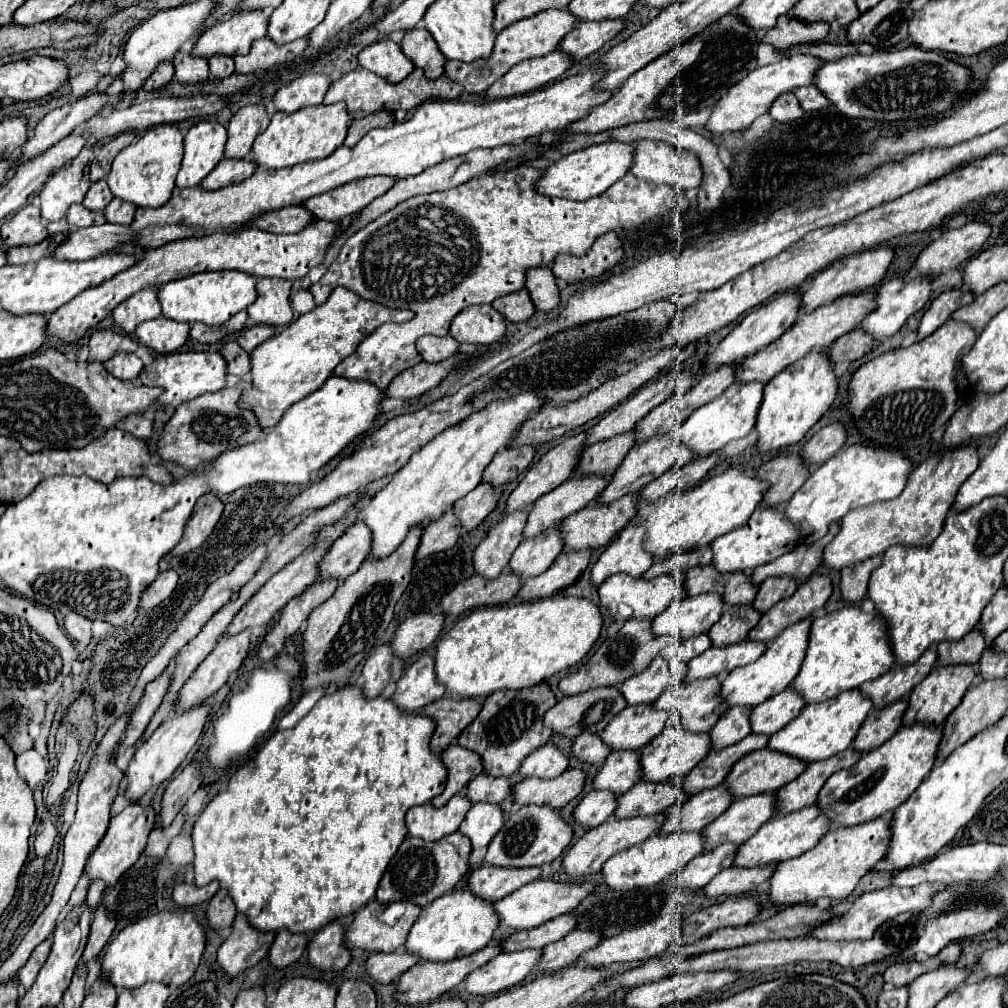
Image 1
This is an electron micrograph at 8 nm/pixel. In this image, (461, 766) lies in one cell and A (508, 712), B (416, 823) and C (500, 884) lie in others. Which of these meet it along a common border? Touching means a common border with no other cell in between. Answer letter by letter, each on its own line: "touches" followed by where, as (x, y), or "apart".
A: touches (473, 751)
B: touches (447, 802)
C: apart

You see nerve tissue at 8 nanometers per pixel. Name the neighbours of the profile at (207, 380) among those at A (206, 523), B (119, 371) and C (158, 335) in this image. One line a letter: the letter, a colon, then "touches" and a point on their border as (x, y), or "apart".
A: apart
B: touches (139, 373)
C: touches (166, 353)

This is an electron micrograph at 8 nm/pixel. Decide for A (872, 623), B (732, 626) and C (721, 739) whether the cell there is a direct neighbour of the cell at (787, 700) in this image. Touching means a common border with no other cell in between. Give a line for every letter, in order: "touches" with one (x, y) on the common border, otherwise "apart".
A: touches (799, 693)
B: apart
C: touches (749, 720)

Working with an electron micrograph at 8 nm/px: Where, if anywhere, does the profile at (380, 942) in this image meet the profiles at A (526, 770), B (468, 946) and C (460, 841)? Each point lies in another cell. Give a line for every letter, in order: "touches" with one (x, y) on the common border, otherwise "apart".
A: apart
B: touches (411, 927)
C: touches (415, 903)

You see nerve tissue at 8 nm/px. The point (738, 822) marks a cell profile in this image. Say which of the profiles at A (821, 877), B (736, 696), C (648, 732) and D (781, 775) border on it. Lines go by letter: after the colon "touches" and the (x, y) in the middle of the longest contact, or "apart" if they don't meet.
A: apart
B: apart
C: apart
D: touches (755, 794)

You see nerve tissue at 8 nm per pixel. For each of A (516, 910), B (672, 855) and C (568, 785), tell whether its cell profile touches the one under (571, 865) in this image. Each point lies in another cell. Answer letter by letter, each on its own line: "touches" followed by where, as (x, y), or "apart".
A: touches (577, 880)
B: touches (627, 847)
C: apart

